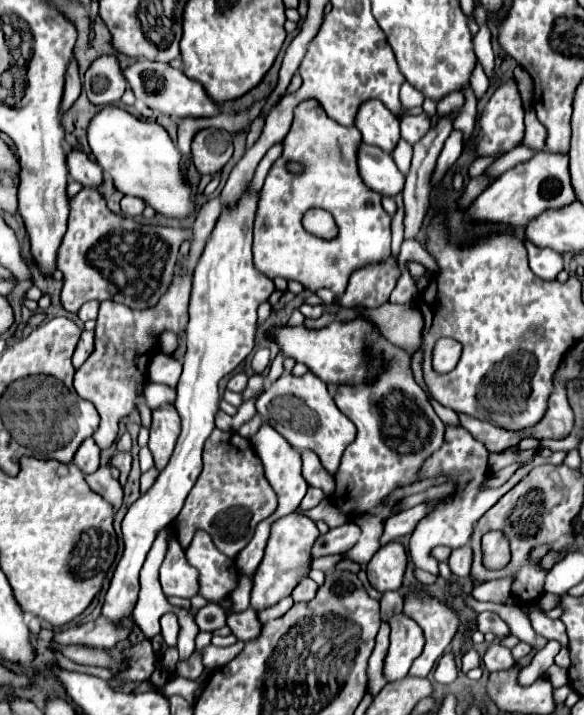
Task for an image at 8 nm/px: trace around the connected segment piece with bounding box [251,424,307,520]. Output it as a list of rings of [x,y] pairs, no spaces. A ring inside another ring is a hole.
[[[263,424],[259,428],[259,432],[251,438],[251,444],[259,456],[261,462],[267,462],[267,480],[269,484],[273,486],[275,494],[279,496],[279,506],[275,510],[275,518],[281,518],[281,516],[287,516],[291,514],[293,510],[299,508],[299,502],[303,500],[305,492],[307,492],[307,482],[305,478],[301,476],[301,454],[299,450],[295,450],[279,432],[275,432],[269,424]]]

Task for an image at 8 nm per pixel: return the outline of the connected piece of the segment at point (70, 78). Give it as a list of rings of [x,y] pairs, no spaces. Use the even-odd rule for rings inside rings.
[[[71,60],[67,66],[67,74],[65,74],[65,92],[63,92],[63,100],[61,100],[61,114],[65,114],[73,102],[79,98],[81,94],[81,80],[79,80],[79,72],[77,72],[77,62]]]

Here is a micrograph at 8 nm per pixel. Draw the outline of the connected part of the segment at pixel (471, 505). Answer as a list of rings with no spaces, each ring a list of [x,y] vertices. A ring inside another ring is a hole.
[[[445,426],[445,440],[437,452],[433,452],[423,464],[419,466],[417,478],[419,480],[433,480],[433,478],[447,478],[449,484],[453,484],[453,492],[439,498],[439,500],[427,500],[431,510],[427,516],[417,524],[411,542],[409,542],[409,554],[417,568],[427,570],[435,576],[437,572],[437,560],[431,556],[435,546],[447,546],[447,548],[461,548],[471,542],[473,528],[477,520],[511,488],[513,488],[527,473],[537,465],[551,463],[560,465],[563,463],[567,452],[553,452],[551,457],[543,458],[536,456],[530,463],[523,464],[510,477],[510,479],[499,488],[485,488],[485,482],[489,478],[489,450],[475,440],[463,426]]]

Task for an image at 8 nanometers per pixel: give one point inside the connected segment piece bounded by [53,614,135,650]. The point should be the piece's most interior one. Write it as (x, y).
(102, 633)

